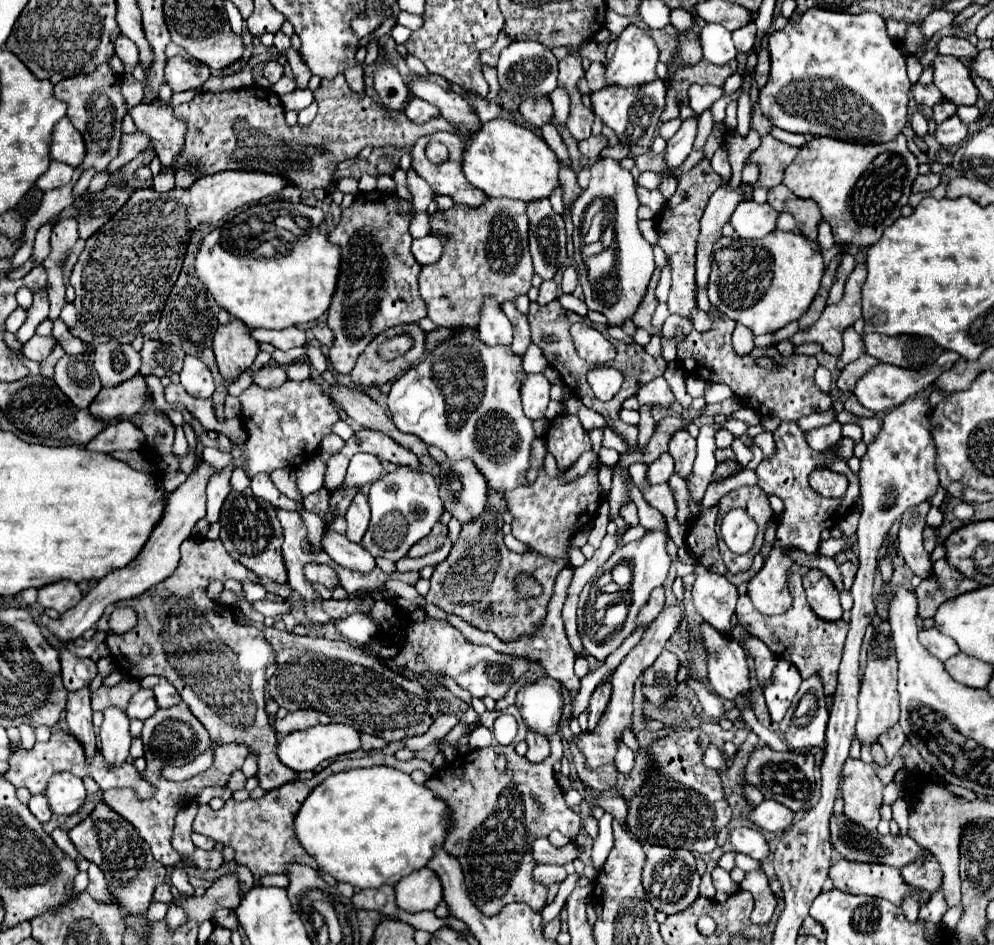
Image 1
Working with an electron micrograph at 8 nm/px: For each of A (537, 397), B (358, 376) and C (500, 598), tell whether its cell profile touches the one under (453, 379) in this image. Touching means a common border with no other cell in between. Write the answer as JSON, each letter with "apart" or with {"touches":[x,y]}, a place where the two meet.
{"A":{"touches":[521,401]},"B":{"touches":[412,366]},"C":{"touches":[546,556]}}

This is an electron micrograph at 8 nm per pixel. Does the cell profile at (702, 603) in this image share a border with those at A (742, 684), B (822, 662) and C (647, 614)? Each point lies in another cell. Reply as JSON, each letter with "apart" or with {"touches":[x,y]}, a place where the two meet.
{"A":{"touches":[716,630]},"B":{"touches":[735,606]},"C":"apart"}

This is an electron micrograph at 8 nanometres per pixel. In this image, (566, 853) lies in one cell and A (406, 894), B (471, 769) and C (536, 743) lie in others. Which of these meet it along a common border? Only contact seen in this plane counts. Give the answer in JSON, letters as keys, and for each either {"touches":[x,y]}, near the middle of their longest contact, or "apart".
{"A":"apart","B":{"touches":[532,849]},"C":"apart"}

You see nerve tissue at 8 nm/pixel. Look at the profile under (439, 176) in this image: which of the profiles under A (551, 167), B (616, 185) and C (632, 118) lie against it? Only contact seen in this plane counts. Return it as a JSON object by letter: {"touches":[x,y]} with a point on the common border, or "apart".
{"A":{"touches":[465,175]},"B":"apart","C":"apart"}

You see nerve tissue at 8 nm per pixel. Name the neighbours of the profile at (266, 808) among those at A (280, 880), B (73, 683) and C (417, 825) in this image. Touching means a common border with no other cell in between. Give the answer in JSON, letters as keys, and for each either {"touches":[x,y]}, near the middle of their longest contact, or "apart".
{"A":{"touches":[272,873]},"B":"apart","C":{"touches":[320,783]}}

